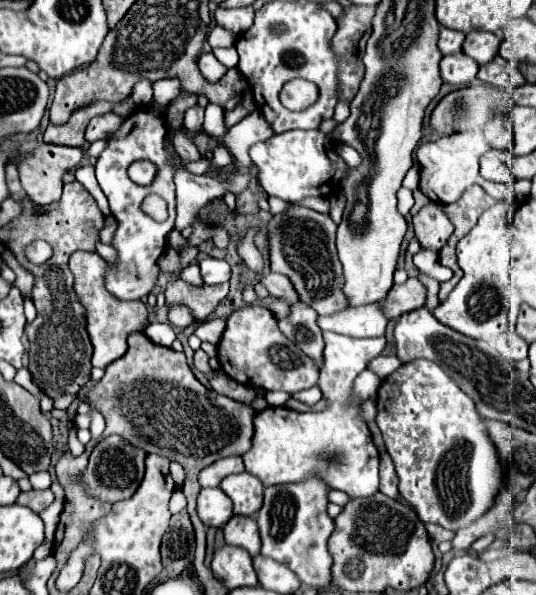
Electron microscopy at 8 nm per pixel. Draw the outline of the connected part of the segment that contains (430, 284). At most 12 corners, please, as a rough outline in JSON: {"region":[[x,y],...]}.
{"region":[[418,275],[426,287],[426,309],[434,311],[438,301],[438,281]]}

